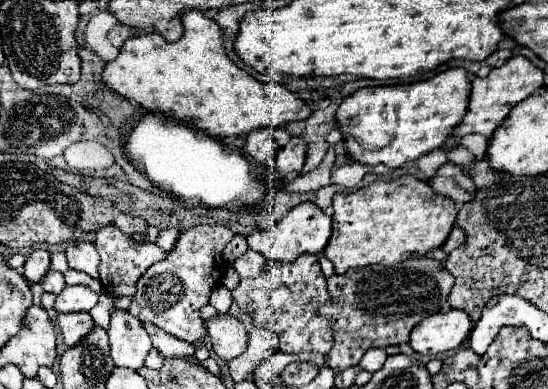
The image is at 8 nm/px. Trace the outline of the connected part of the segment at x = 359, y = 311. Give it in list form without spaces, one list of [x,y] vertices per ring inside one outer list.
[[[428,257],[392,265],[392,273],[384,265],[370,265],[328,277],[330,301],[318,309],[322,317],[330,319],[334,331],[334,347],[326,355],[326,365],[334,373],[342,373],[348,367],[358,365],[370,347],[408,343],[414,325],[424,317],[438,313],[448,301],[452,285],[454,277],[438,261]]]

